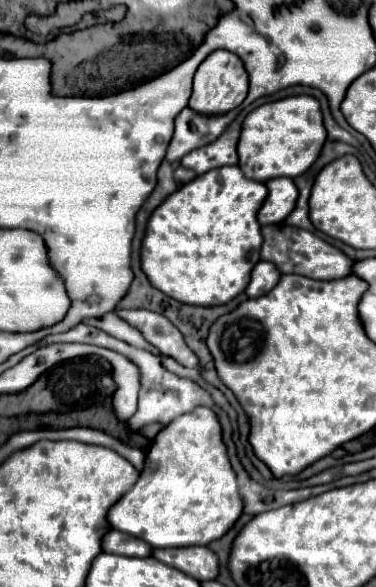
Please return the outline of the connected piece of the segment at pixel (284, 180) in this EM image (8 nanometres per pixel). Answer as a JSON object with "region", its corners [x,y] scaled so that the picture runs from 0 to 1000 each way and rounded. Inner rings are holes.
{"region":[[[731,302],[731,305],[715,305],[705,315],[710,315],[715,329],[684,363],[684,376],[694,383],[753,380],[758,370],[785,353],[785,339],[790,339],[795,325],[790,325],[779,305],[769,305],[769,302]]]}

